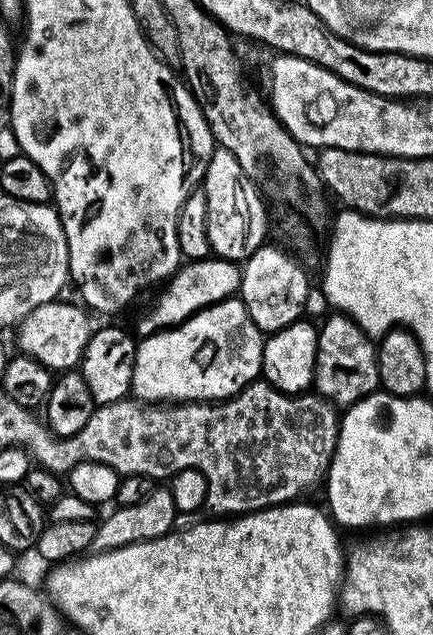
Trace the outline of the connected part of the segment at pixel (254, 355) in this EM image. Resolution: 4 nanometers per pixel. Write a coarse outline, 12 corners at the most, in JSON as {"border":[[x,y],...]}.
{"border":[[240,298],[146,335],[134,400],[216,403],[261,375]]}

